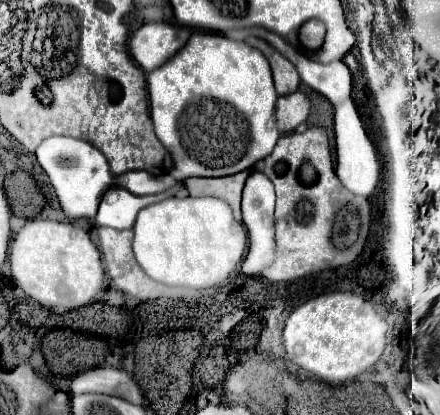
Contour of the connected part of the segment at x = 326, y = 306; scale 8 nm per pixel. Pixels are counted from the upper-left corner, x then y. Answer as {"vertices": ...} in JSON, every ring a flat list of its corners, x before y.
{"vertices":[[328,292,316,298,310,298,308,302,300,304,286,320,284,324,284,348,288,354,288,360,294,362,296,366,308,370,316,378,328,382,328,384,340,384,346,380,354,380,368,368,372,368,384,348,386,348,386,320,374,310,372,302,364,300,362,296,356,296,352,292]]}

